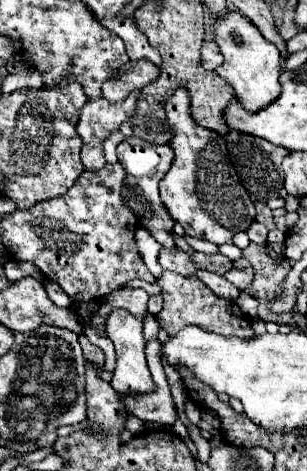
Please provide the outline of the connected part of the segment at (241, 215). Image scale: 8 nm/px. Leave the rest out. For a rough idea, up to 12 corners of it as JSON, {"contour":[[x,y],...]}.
{"contour":[[167,100],[161,200],[189,236],[231,244],[255,206],[225,140]]}

